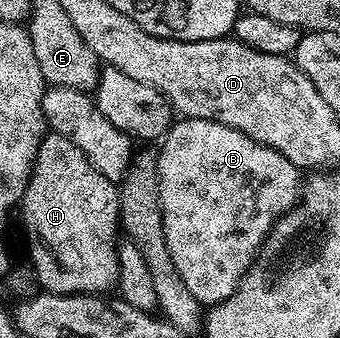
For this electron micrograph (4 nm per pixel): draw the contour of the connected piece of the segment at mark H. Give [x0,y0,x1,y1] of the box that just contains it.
[21,130,118,296]

